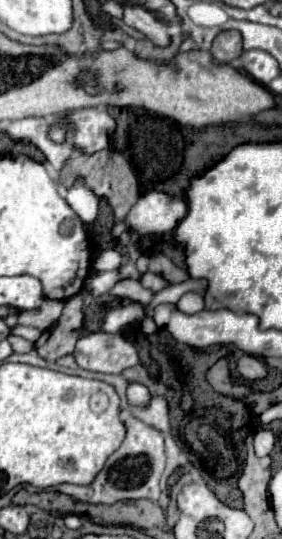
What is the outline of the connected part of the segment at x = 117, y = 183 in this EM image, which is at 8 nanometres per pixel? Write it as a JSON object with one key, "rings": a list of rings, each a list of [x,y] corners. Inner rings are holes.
{"rings":[[[102,151],[102,153],[94,153],[94,157],[76,157],[74,161],[70,161],[70,165],[66,165],[62,169],[62,181],[66,183],[66,187],[72,185],[72,181],[82,175],[86,177],[86,183],[88,187],[94,189],[94,193],[98,197],[106,197],[114,209],[114,217],[116,221],[122,221],[126,217],[126,213],[130,211],[130,207],[134,205],[134,201],[138,201],[140,197],[140,185],[138,185],[138,179],[134,177],[134,171],[130,167],[130,163],[118,153],[114,155],[112,151]]]}

